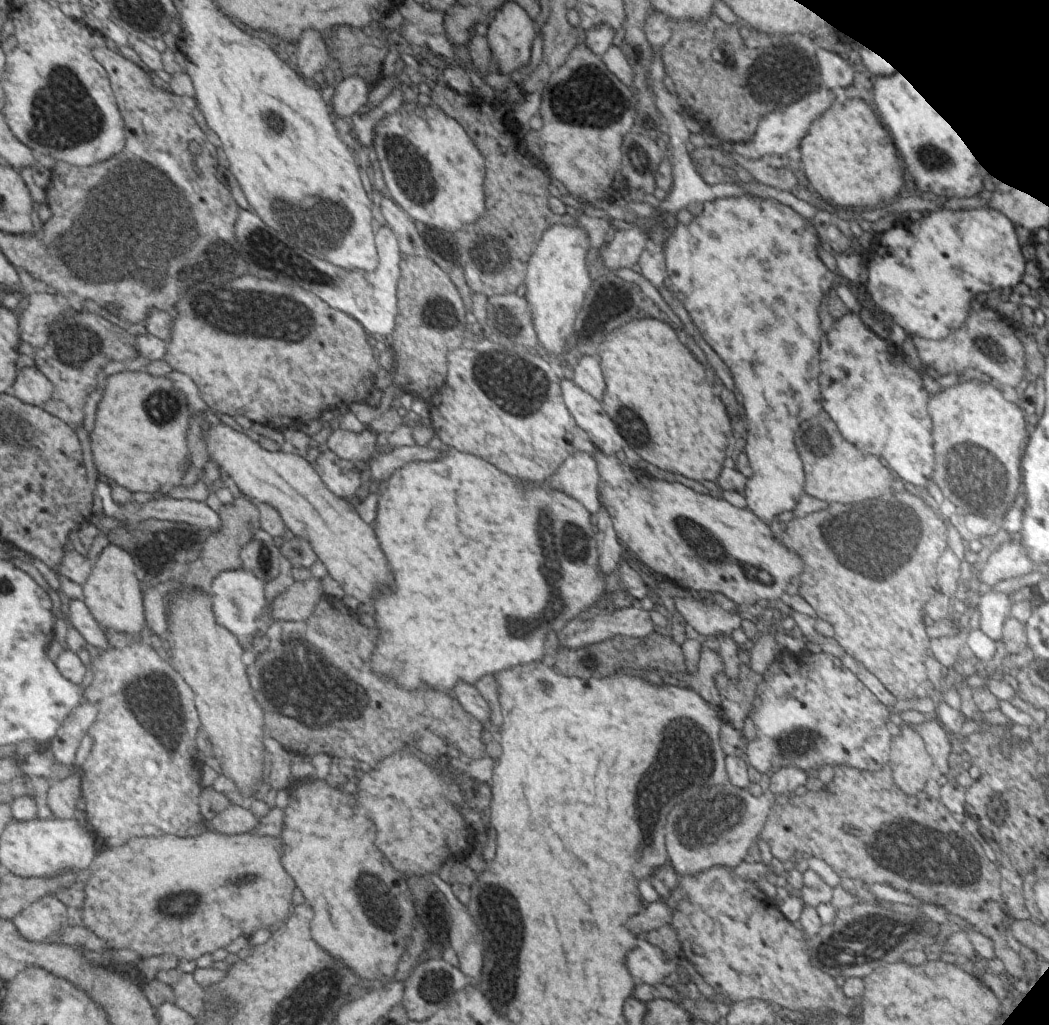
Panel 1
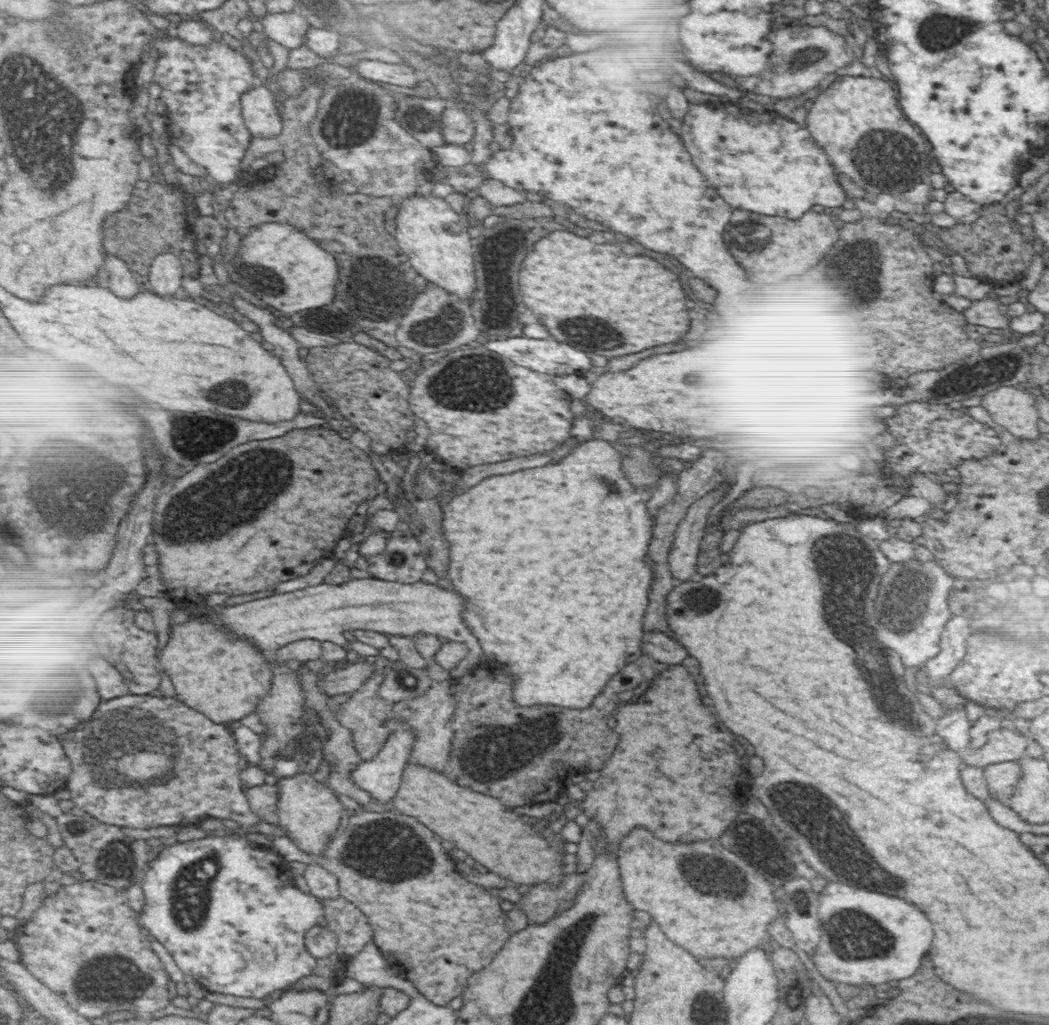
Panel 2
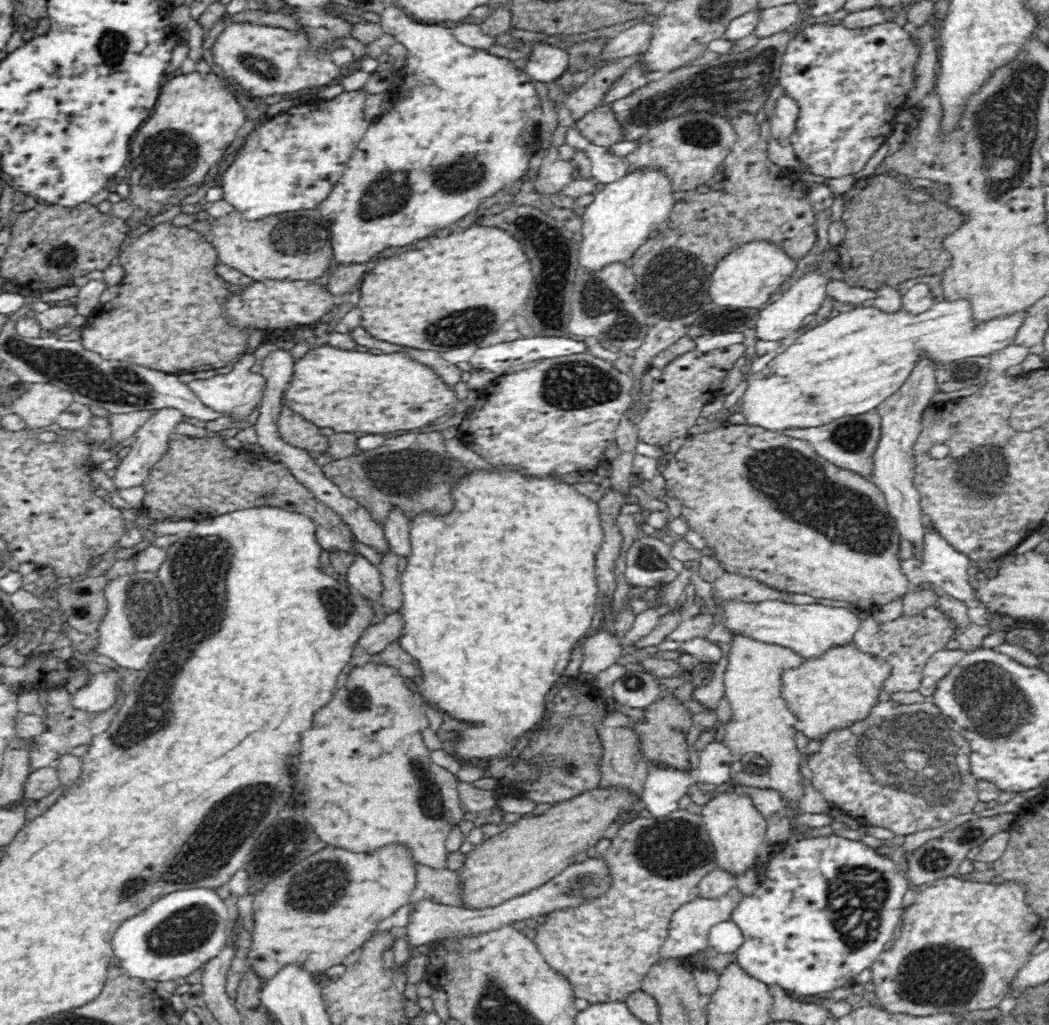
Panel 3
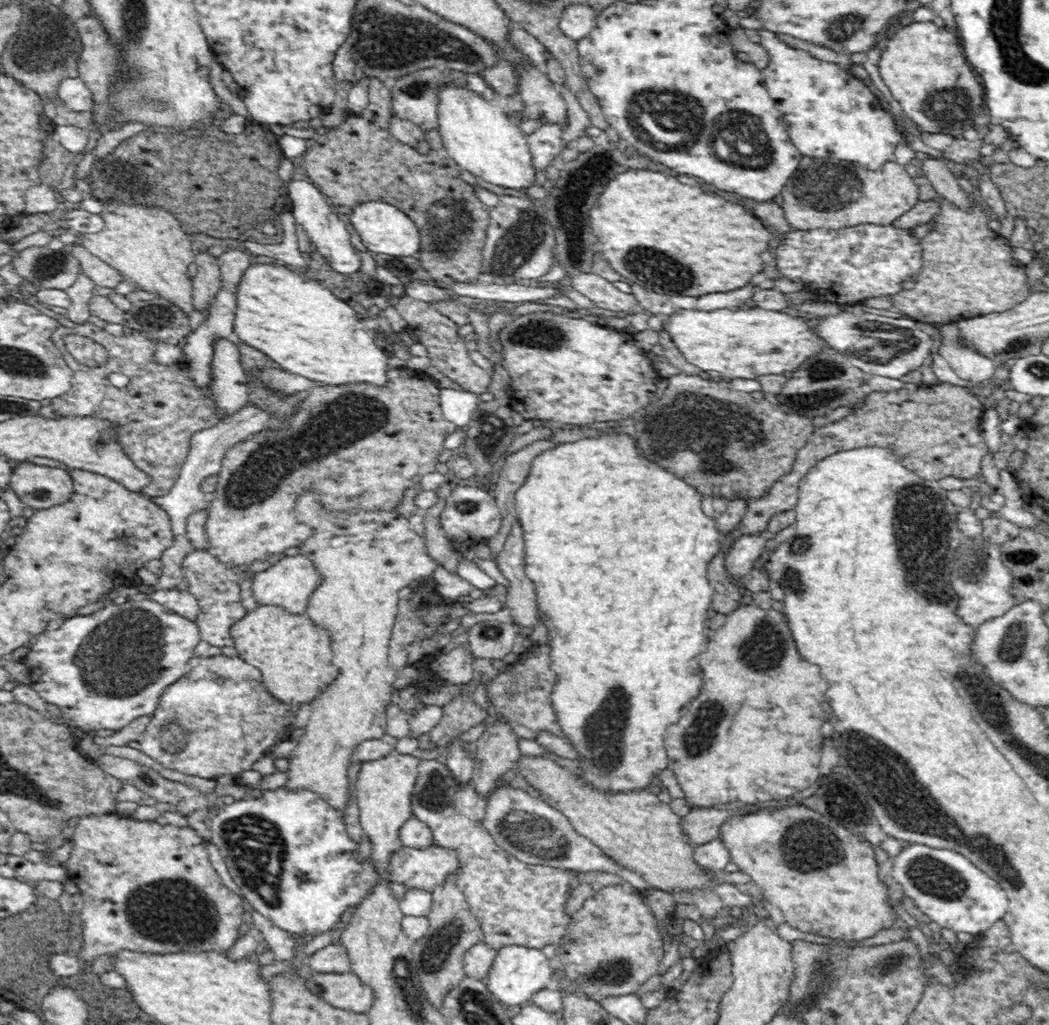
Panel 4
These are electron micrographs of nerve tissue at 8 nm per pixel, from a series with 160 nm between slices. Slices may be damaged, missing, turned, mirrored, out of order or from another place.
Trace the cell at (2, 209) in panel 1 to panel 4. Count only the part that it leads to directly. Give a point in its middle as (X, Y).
(38, 487)

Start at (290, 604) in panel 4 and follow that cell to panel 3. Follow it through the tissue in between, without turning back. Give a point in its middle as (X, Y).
(810, 630)

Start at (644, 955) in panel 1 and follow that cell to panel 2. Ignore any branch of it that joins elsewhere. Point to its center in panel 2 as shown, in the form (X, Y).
(955, 728)

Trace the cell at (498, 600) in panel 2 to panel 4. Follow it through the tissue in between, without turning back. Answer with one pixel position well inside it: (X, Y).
(620, 552)

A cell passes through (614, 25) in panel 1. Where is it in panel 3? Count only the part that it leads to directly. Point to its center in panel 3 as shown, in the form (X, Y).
(774, 20)

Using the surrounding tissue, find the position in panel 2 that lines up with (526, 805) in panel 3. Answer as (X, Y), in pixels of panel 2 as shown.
(522, 805)

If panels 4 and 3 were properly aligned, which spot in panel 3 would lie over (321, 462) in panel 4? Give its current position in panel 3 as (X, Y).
(799, 516)

